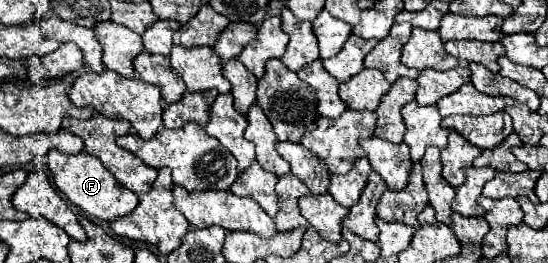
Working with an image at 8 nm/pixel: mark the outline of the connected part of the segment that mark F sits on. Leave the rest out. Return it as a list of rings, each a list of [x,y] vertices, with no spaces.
[[[51,150],[49,152],[49,170],[53,174],[53,182],[59,188],[59,192],[63,192],[69,202],[73,202],[75,206],[79,206],[81,210],[85,210],[87,214],[91,214],[95,218],[115,220],[115,218],[131,214],[137,208],[139,196],[135,192],[127,190],[125,186],[117,184],[115,178],[109,174],[109,170],[105,170],[103,162],[95,156],[89,156],[87,152],[81,152],[77,156],[67,156],[57,150]]]

